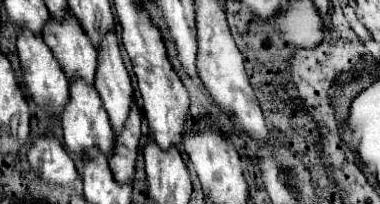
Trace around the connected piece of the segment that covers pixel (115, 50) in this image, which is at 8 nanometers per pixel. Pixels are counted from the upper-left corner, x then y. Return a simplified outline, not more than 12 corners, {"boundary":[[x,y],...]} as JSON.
{"boundary":[[112,33],[100,45],[94,87],[114,135],[134,103]]}

